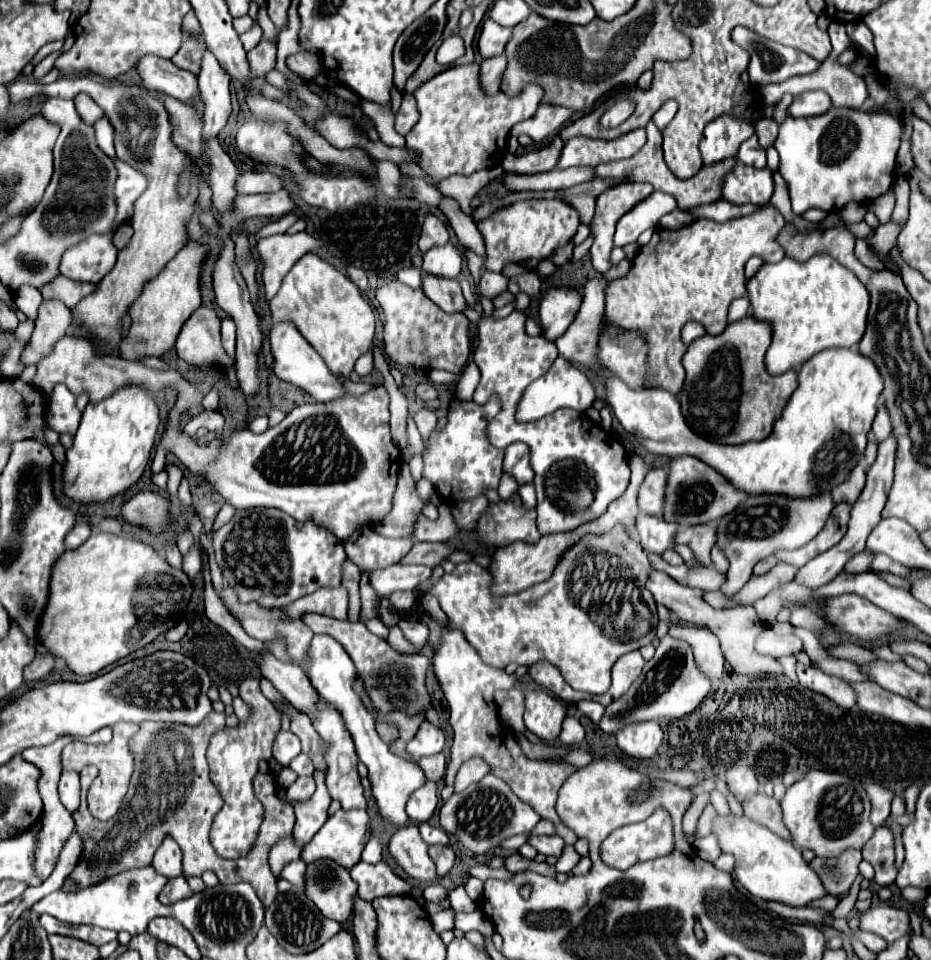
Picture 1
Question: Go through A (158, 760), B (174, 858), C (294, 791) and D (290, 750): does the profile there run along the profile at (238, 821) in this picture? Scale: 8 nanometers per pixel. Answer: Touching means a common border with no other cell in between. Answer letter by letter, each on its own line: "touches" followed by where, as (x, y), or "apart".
A: touches (217, 789)
B: apart
C: apart
D: touches (273, 742)

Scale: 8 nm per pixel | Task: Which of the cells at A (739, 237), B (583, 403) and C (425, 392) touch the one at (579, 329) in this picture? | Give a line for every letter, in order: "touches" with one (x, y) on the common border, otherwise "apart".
A: touches (605, 298)
B: touches (570, 361)
C: apart

